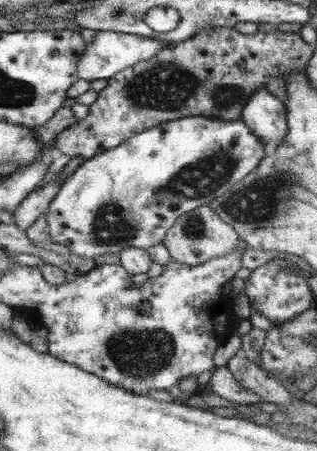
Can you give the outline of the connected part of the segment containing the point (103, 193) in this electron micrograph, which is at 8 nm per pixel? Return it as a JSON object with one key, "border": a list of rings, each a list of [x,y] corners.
{"border":[[[191,116],[157,124],[136,133],[115,149],[84,160],[61,184],[47,211],[51,241],[67,246],[75,256],[98,261],[105,253],[118,254],[130,247],[147,249],[165,239],[179,216],[222,197],[251,173],[265,156],[265,144],[241,119],[225,121]]]}

